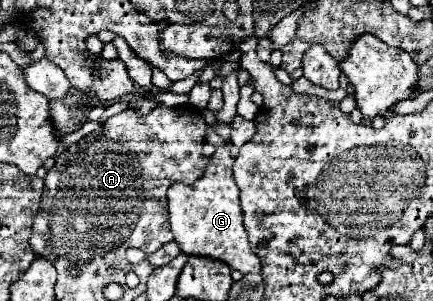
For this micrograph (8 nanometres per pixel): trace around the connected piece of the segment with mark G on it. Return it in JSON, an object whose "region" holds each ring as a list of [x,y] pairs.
{"region":[[[222,146],[210,158],[204,176],[196,182],[196,186],[186,186],[178,182],[168,190],[170,230],[180,250],[188,256],[216,258],[226,262],[232,270],[240,270],[242,274],[260,272],[260,260],[250,250],[248,236],[242,226],[242,208],[240,208],[238,188],[232,176],[232,164],[234,158]]]}

